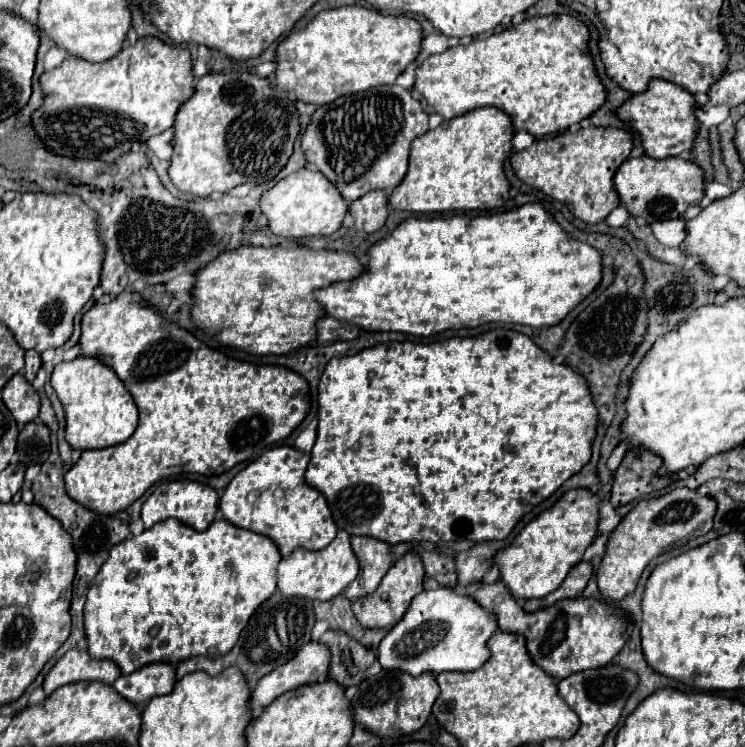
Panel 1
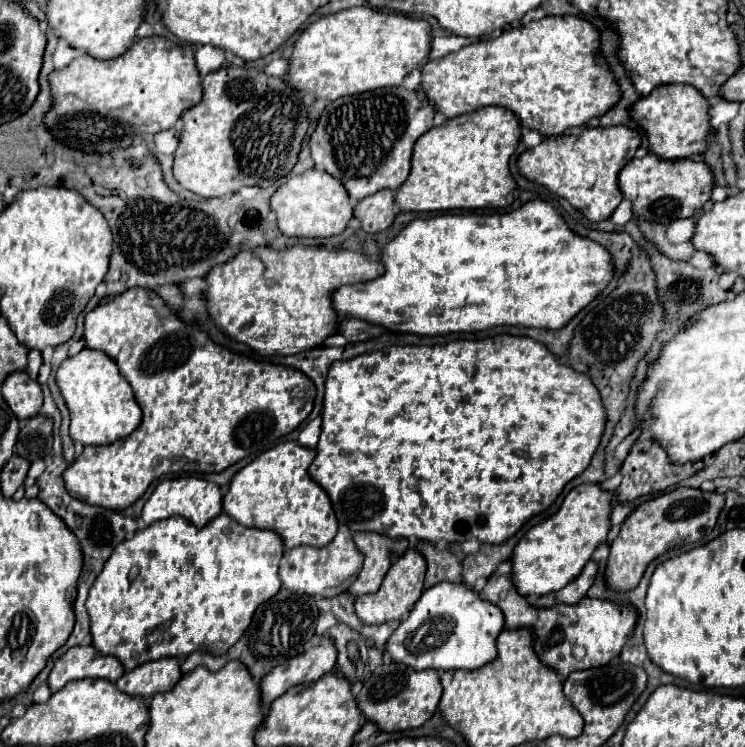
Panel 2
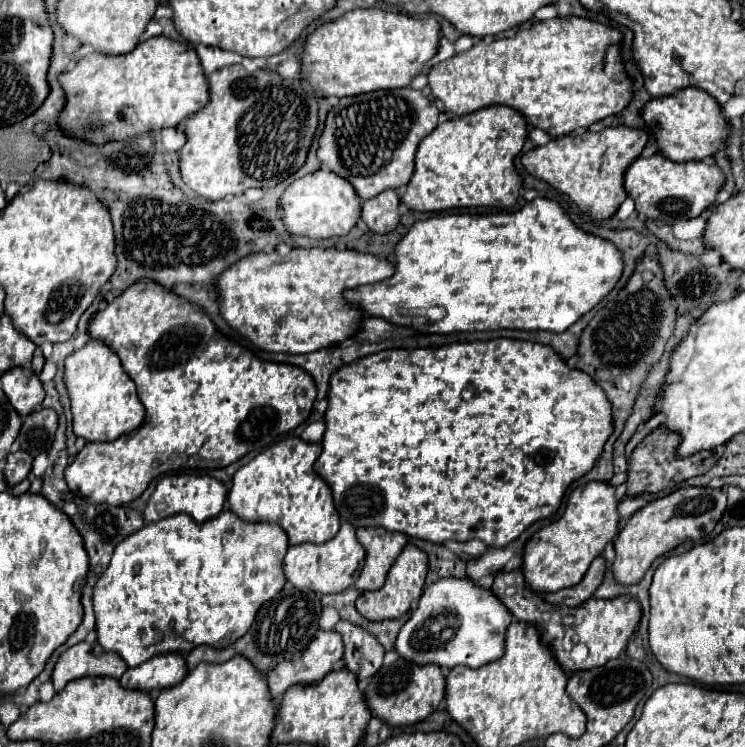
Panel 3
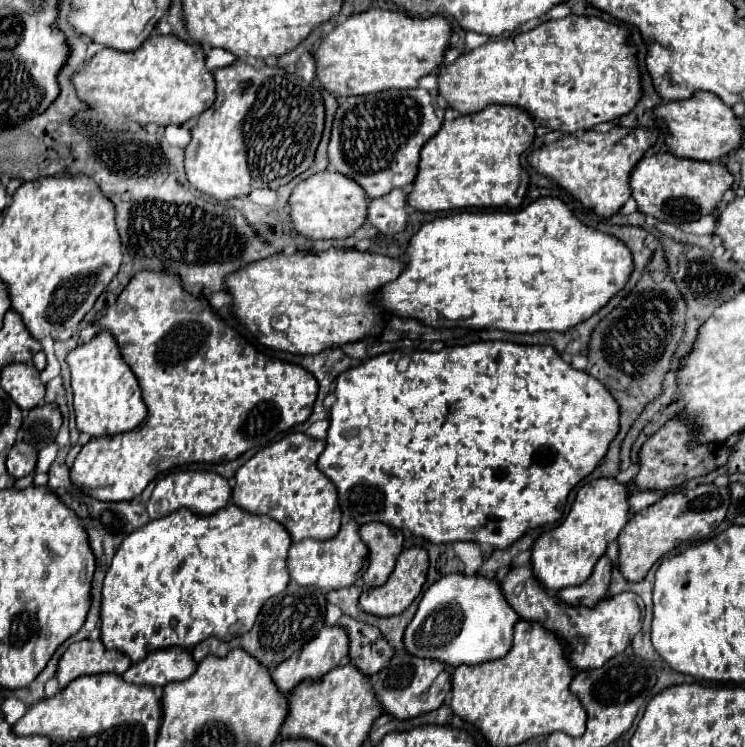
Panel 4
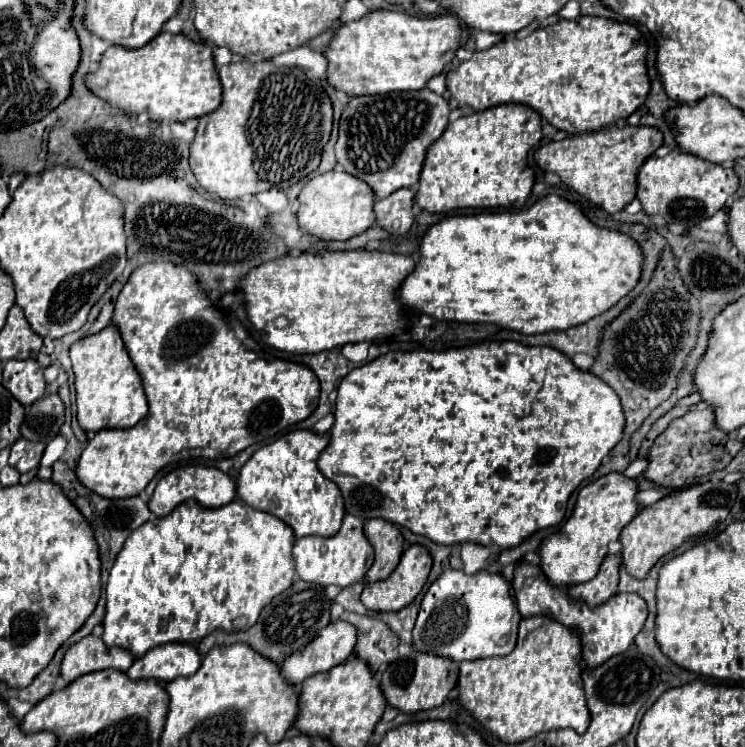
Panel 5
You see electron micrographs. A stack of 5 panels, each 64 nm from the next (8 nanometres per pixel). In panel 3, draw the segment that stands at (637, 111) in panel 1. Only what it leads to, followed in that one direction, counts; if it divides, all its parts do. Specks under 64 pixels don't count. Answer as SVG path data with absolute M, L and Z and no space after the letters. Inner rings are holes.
M682 88L676 96L652 98L640 112L642 120L656 138L658 152L674 162L710 158L726 140L728 124L720 114L720 104L700 88Z

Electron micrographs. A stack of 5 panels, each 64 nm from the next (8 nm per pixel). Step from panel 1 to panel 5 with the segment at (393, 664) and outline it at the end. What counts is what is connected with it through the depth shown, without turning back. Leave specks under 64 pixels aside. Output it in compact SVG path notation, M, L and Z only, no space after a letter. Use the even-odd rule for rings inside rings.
M446 570L422 598L412 630L414 650L444 656L454 662L510 654L516 644L518 622L522 616L514 606L508 584L506 578L490 570L480 570L472 576L462 570Z

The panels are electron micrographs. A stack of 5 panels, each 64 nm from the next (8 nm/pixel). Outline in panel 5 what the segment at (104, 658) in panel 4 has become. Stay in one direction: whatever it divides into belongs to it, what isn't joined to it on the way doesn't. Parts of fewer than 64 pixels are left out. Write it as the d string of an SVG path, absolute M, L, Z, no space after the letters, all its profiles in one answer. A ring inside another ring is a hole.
M86 636L80 642L72 644L62 660L60 676L66 684L78 676L98 672L98 670L120 670L126 672L132 666L134 658L124 648L106 648L102 638Z

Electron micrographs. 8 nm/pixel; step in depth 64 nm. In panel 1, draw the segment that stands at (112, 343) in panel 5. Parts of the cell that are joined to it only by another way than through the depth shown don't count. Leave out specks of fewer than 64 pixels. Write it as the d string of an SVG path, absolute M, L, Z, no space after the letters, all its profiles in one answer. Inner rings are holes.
M78 356L70 362L60 362L52 372L52 388L56 390L66 418L66 442L74 450L98 450L126 442L138 426L138 408L118 380L118 376L96 358Z

